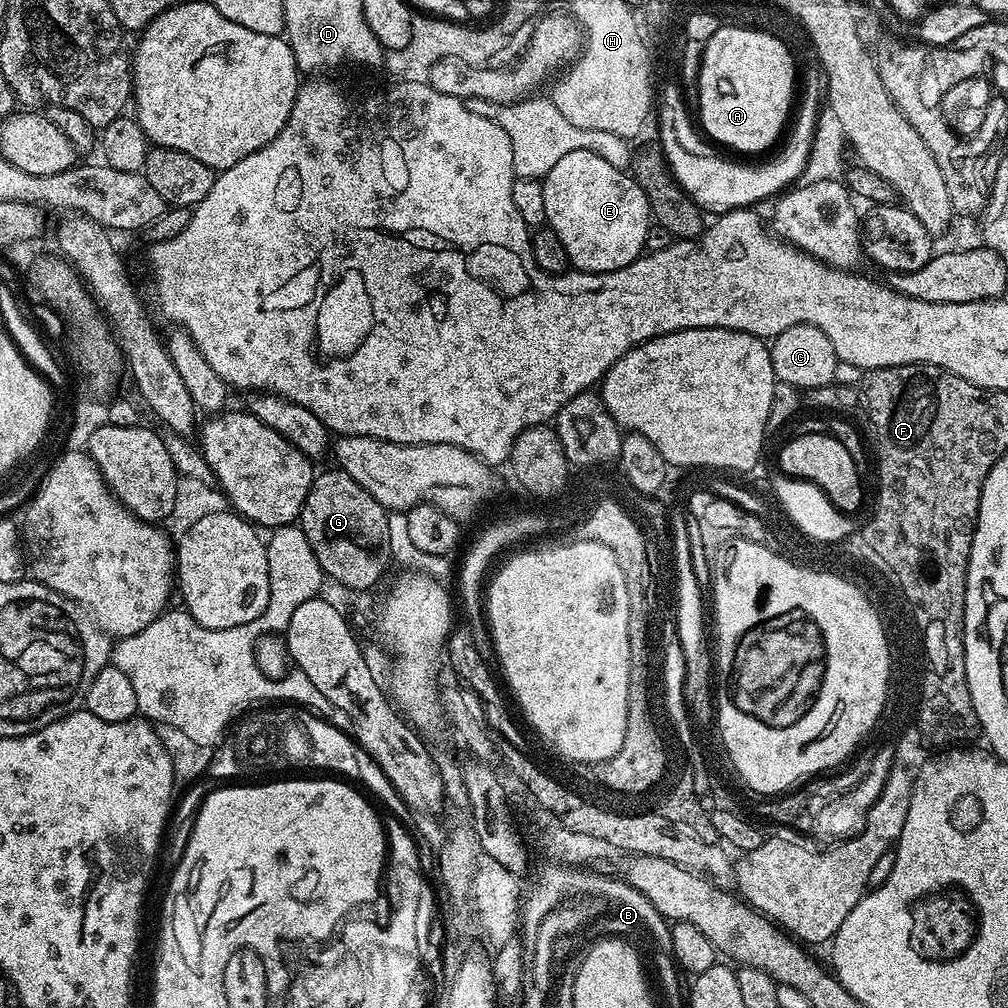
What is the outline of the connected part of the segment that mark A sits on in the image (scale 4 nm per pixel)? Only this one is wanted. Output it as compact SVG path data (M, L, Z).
M757 28L718 30L706 42L700 59L699 127L718 143L740 152L760 152L781 139L794 108L792 85L798 82L798 64L793 53L771 31L759 32Z

